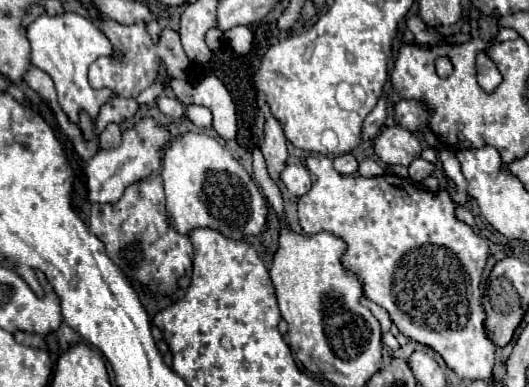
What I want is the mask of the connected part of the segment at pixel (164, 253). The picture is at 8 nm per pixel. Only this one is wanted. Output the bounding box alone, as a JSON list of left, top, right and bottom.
[90,176,194,294]

